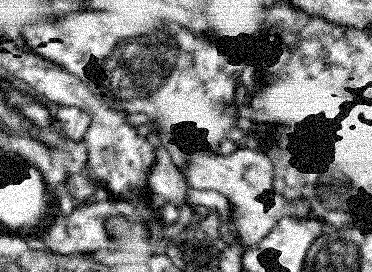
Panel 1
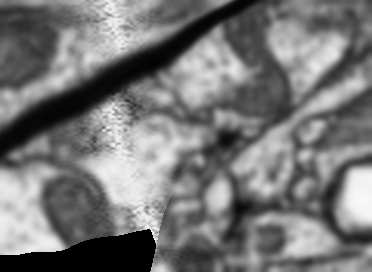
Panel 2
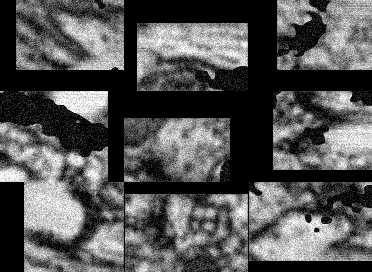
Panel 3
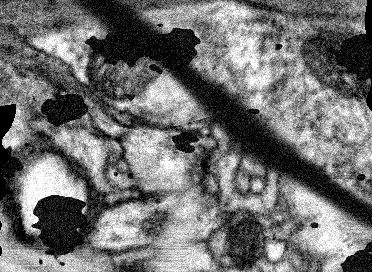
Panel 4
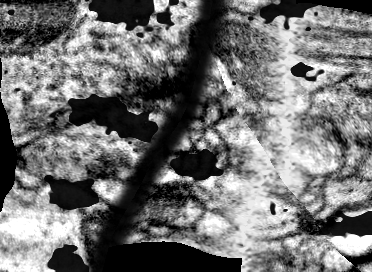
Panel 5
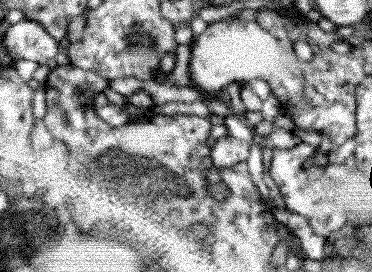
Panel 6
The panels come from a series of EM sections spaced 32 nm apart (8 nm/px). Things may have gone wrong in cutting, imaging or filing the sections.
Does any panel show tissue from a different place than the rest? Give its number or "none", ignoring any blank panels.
6

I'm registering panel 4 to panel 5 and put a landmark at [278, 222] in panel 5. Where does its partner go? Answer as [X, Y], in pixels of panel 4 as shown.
[118, 231]

